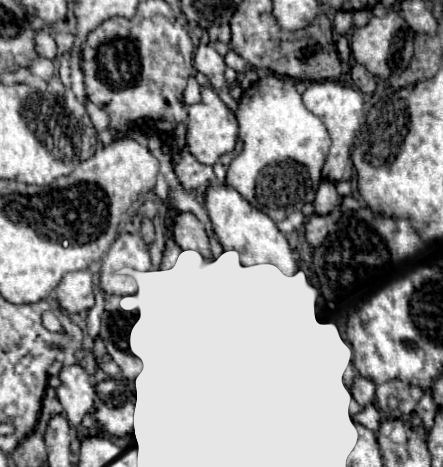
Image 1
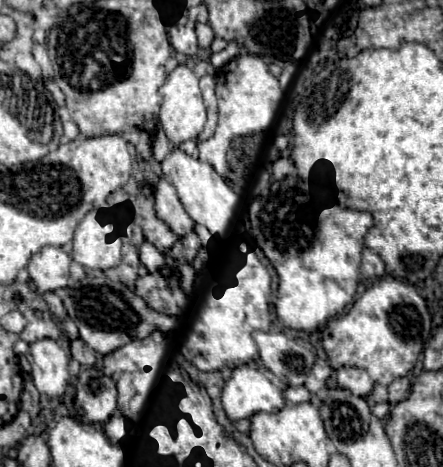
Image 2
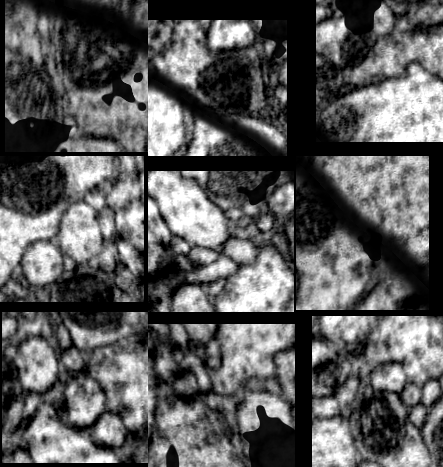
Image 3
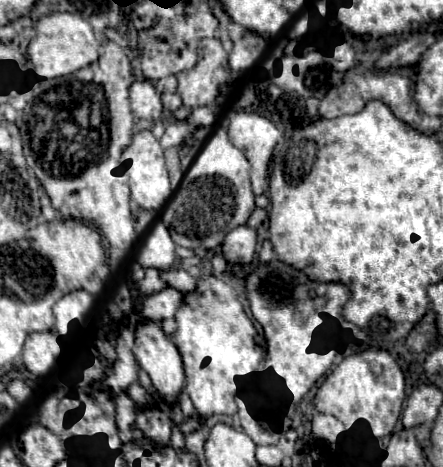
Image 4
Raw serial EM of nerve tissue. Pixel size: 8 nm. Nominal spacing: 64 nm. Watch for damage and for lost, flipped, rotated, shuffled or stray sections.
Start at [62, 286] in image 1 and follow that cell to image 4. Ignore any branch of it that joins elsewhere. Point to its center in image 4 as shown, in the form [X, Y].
[44, 353]

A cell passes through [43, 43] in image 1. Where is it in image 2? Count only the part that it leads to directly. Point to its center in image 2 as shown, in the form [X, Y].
[3, 26]

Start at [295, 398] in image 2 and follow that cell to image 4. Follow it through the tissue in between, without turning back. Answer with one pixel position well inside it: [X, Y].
[272, 456]

